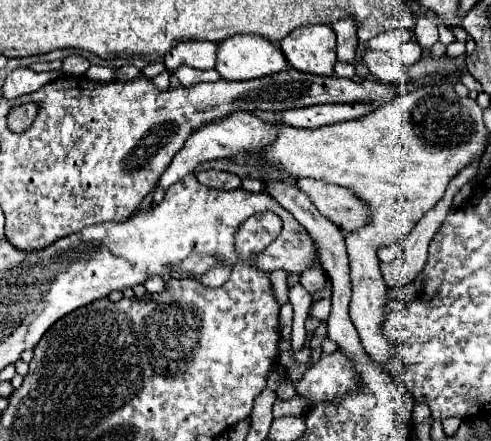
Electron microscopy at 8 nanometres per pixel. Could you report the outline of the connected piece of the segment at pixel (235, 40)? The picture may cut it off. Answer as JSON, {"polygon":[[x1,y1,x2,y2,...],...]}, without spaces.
{"polygon":[[230,35,218,43,216,71,226,81,248,81,286,69,278,45,258,35]]}

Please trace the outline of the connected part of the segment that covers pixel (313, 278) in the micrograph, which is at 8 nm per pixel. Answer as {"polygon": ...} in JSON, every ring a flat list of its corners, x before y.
{"polygon":[[310,267,308,271,304,271,304,273,300,275,300,285,302,285,308,293,322,289,324,283,326,283,326,273,324,273,320,267]]}

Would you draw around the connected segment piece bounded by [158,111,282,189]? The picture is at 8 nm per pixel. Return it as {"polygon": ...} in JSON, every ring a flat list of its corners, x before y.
{"polygon":[[238,111,236,115,230,115,228,119,222,119,220,123,208,123,204,127,200,127,200,131,194,131,188,139,188,143,176,153,176,157,172,159,172,163,168,165,168,169,162,173,158,187,168,189,170,185,182,181,186,175,194,173,198,165,206,163,206,161,214,161,214,159,226,159,234,153,240,151,264,151,266,147,270,147,276,139,276,129,278,129,278,121,264,121,252,113,244,113]]}

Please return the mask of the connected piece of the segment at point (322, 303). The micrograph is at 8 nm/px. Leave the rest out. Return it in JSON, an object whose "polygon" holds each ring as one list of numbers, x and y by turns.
{"polygon":[[320,299,320,301,314,301,312,307,310,307,310,315,320,319,320,321,326,321,328,315,330,315,330,299]]}

